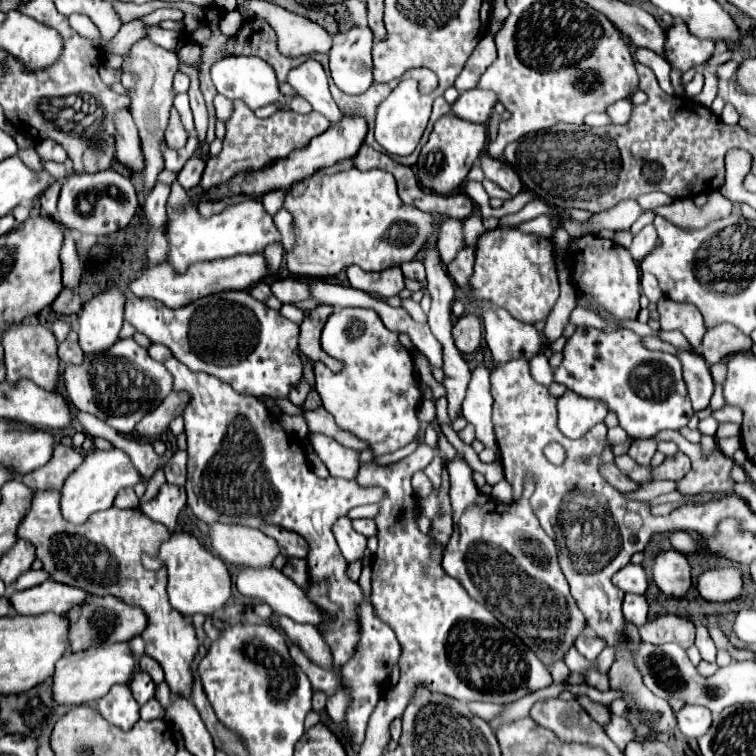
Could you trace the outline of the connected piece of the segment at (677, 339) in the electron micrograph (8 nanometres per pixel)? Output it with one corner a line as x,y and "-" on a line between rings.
660,330
659,338
661,338
661,340
663,340
665,342
672,344
673,346
677,347
678,349
695,352
697,355
699,355
703,358
702,354
700,352
698,352
698,350
695,350
695,348
693,348
689,344
687,339
683,336
683,334
681,332
679,332
679,330
674,330
674,331

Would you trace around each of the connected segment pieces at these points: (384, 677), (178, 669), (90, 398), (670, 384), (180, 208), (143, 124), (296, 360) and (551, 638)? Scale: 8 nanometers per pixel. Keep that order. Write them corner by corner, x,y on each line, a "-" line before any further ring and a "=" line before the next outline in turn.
359,604
359,612
357,612
357,624
359,624
359,642
355,648
355,654
349,658
347,664
343,664
343,680
351,692
351,708
347,712
347,728
351,732
351,738
355,744
363,742
365,730
367,730
367,720
375,708
375,704
381,698
383,686
391,676
391,668
397,664
399,660
399,642
395,638
395,632
383,622
379,620
379,616
375,614
373,604
=
37,492
31,512
19,526
17,536
29,540
37,548
37,558
43,562
43,570
51,572
53,580
95,596
111,594
131,606
139,606
147,616
147,628
141,634
145,640
145,654
161,664
173,694
189,694
193,684
189,668
199,648
195,628
187,616
171,608
165,590
165,572
153,572
141,564
141,552
157,552
159,544
169,538
169,530
149,516
143,516
139,508
121,510
117,506
97,512
87,524
67,524
59,512
59,496
59,492
=
133,338
117,340
107,352
85,354
81,368
73,364
65,366
61,384
79,412
89,412
115,428
117,432
133,432
135,424
151,410
155,410
163,398
173,390
173,376
161,364
155,362
147,348
139,346
=
577,326
563,348
563,362
555,368
553,378
581,396
605,400
631,438
651,438
667,428
679,430
693,416
679,358
647,350
633,330
603,334
591,326
=
175,180
171,184
171,196
169,196
169,204
167,204
167,240
169,240
169,264
175,270
185,270
189,264
193,262
203,262
203,260
217,260
217,258
231,258
231,256
239,256
239,254
261,254
265,250
265,246
269,244
277,244
281,242
281,234
275,228
273,218
267,214
267,210
263,208
261,200
243,200
239,204
231,204
227,206
223,212
211,216
211,218
201,218
197,214
197,208
193,206
191,198
187,196
187,192
181,188
181,184
=
141,40
129,48
127,54
123,54
123,76
121,84
131,90
131,114
137,124
141,142
143,142
143,154
145,154
145,170
143,170
143,188
149,192
155,182
157,174
163,170
163,158
159,152
159,144
163,140
163,132
167,128
169,110
173,106
173,76
179,70
179,58
175,52
163,50
161,46
=
247,290
211,294
177,310
151,298
129,296
125,320
153,342
165,344
173,356
193,372
217,376
239,394
285,398
289,390
301,382
303,364
297,348
299,326
281,316
279,310
255,300
=
461,454
447,464
451,476
451,506
453,506
453,536
445,548
443,570
455,578
471,598
479,600
499,622
503,622
535,656
549,668
553,662
563,660
567,650
585,632
587,622
577,602
569,594
569,584
557,562
557,546
551,536
545,534
537,516
529,506
529,498
521,502
504,504
479,492
473,482
473,472

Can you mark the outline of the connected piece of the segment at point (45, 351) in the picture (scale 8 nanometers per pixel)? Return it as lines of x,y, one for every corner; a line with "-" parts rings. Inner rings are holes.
27,322
13,324
1,332
1,342
5,348
5,366
7,366
9,382
19,382
25,378
49,392
57,390
57,382
61,376
59,374
61,368
59,368
59,356
57,356
57,340
47,326
41,326
41,324
33,326

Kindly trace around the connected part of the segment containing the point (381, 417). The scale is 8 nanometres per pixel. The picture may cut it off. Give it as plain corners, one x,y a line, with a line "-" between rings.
339,308
323,328
321,346
329,356
343,362
343,370
333,374
321,362
313,364
323,408
333,414
341,428
367,440
373,454
379,456
403,448
413,442
419,432
415,416
417,404
421,402
419,378
411,352
407,352
397,336
397,332
385,328
371,308

